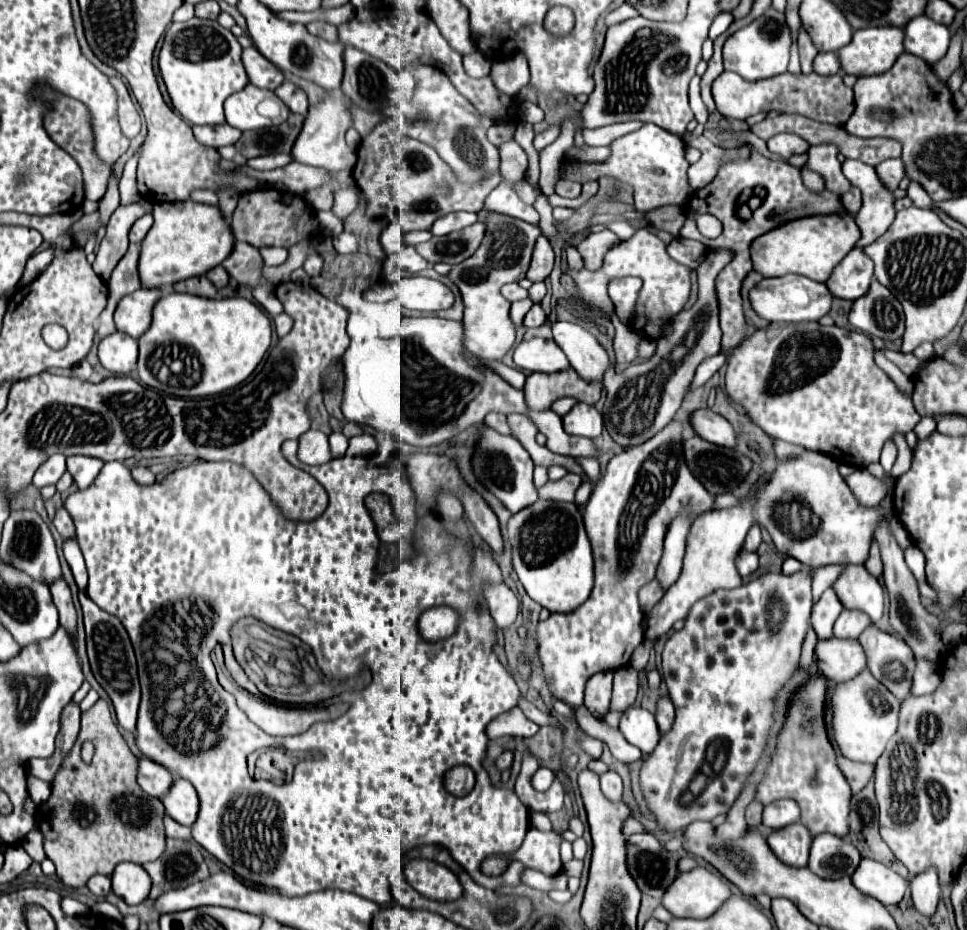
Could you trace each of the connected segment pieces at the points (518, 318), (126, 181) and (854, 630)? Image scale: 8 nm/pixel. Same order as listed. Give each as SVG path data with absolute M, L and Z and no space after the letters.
M523 299L523 301L517 301L511 305L511 321L515 323L515 327L523 325L523 317L531 309L531 305L533 305L531 299Z
M131 157L125 165L123 177L119 181L119 191L121 191L121 205L129 205L129 203L137 203L141 197L137 193L135 187L135 169L137 169L137 159Z
M843 609L841 615L839 615L837 621L835 621L833 633L835 633L835 637L841 637L841 639L857 639L859 633L861 633L867 625L871 625L871 619L869 619L863 611Z

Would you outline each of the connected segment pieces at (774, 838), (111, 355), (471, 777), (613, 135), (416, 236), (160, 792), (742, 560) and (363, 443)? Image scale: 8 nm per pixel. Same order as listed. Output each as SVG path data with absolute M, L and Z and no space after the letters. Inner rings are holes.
M801 823L783 827L773 831L767 839L771 851L789 867L807 867L809 863L809 847L811 847L811 833Z
M113 333L99 343L99 361L113 375L129 375L137 365L137 341L127 333Z
M457 765L445 773L445 789L451 795L467 795L475 785L475 773L467 765Z
M629 121L629 123L613 123L609 127L599 127L599 129L587 129L583 131L583 141L587 145L609 145L621 135L627 135L635 129L639 129L643 121Z
M413 231L413 233L407 233L405 235L405 243L407 245L419 245L423 241L429 241L431 237L433 237L431 231Z
M141 757L139 759L139 775L137 775L137 781L141 785L141 789L151 795L151 797L165 797L167 795L167 789L171 789L173 785L173 775L163 767L163 765L157 765L153 761L149 761L147 757Z
M739 553L735 565L741 577L749 577L759 567L759 557L757 553Z
M357 435L349 439L349 449L347 455L357 455L357 457L365 457L365 455L373 455L377 449L377 443L371 435Z

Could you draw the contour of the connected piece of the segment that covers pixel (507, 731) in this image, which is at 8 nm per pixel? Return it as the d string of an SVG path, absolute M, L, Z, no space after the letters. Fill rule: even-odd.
M519 707L501 713L499 717L495 717L489 725L487 725L487 735L489 739L497 739L503 735L521 735L521 737L531 737L535 735L539 729L539 725L535 725L533 721L529 721L523 711Z

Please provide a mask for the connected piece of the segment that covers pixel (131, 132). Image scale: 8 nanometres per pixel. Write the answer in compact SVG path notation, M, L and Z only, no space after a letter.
M111 77L111 85L117 89L119 95L119 123L121 123L121 131L125 137L133 139L139 129L141 129L141 121L139 121L139 113L129 97L129 91L125 87L125 83L119 77Z

